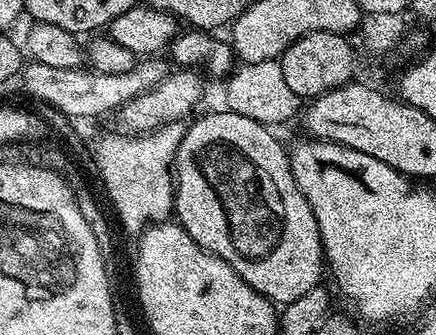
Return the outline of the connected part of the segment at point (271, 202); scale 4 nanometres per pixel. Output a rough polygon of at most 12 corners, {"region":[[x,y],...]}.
{"region":[[208,113],[175,159],[174,217],[285,307],[324,240],[267,124]]}

